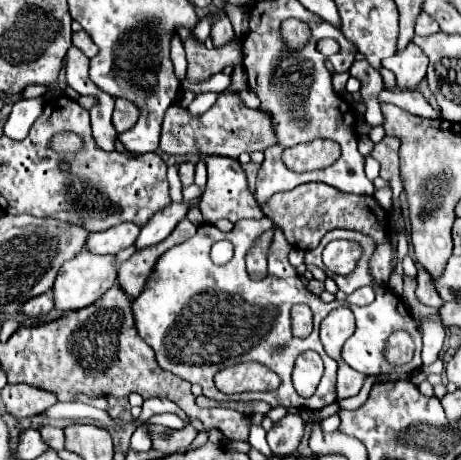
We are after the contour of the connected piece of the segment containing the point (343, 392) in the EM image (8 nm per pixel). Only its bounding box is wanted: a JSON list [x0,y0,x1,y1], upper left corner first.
[337,363,365,399]

